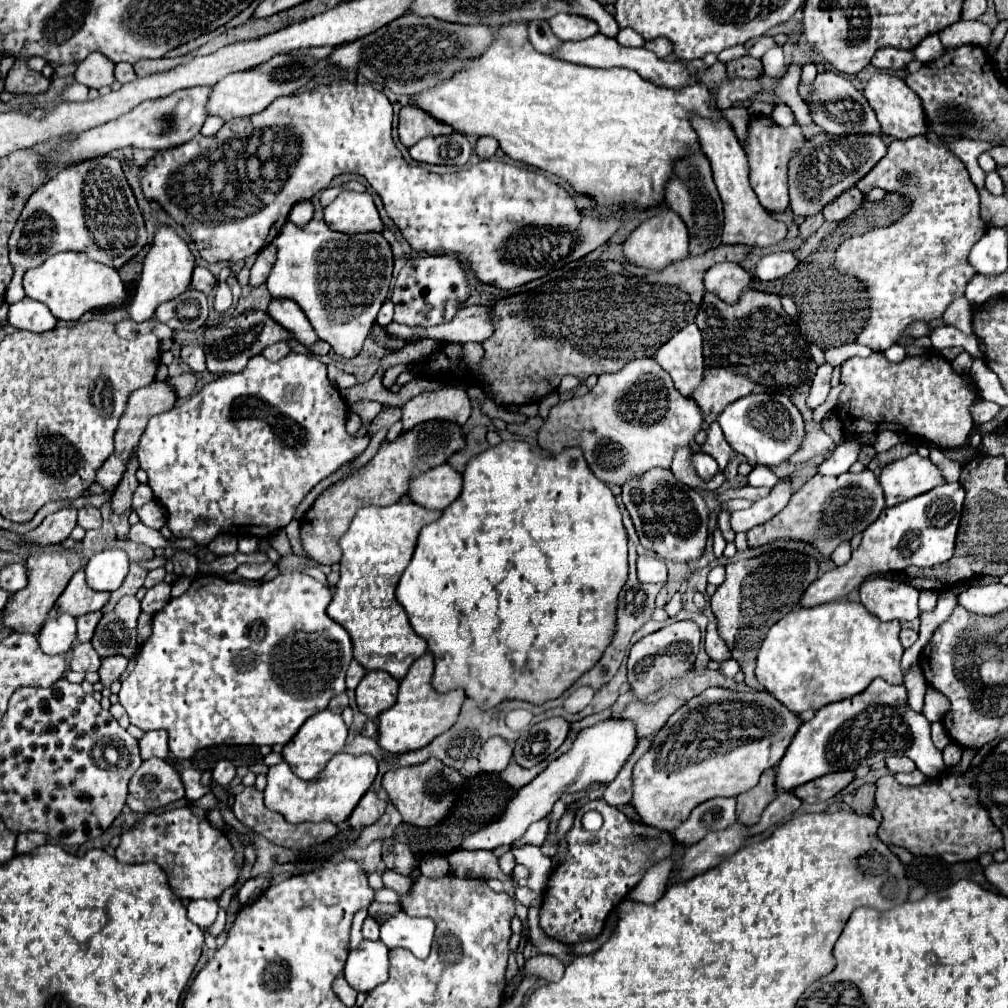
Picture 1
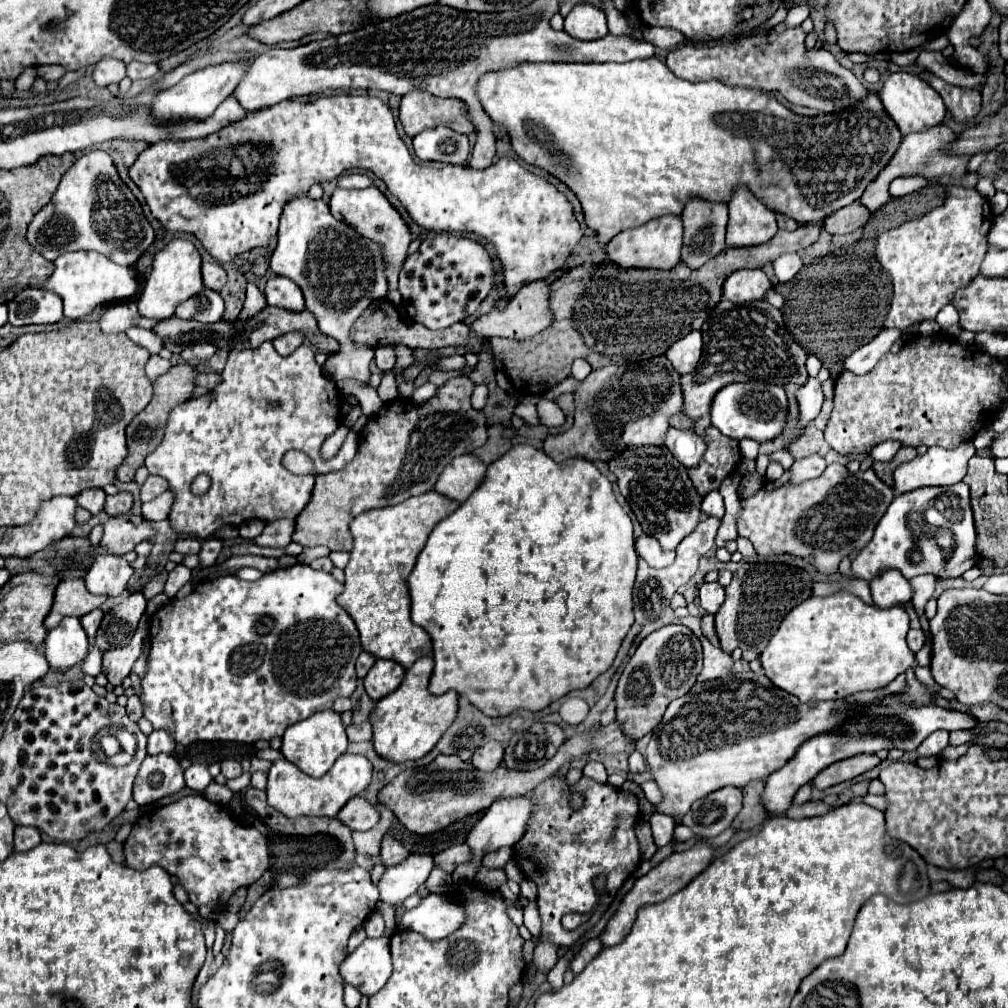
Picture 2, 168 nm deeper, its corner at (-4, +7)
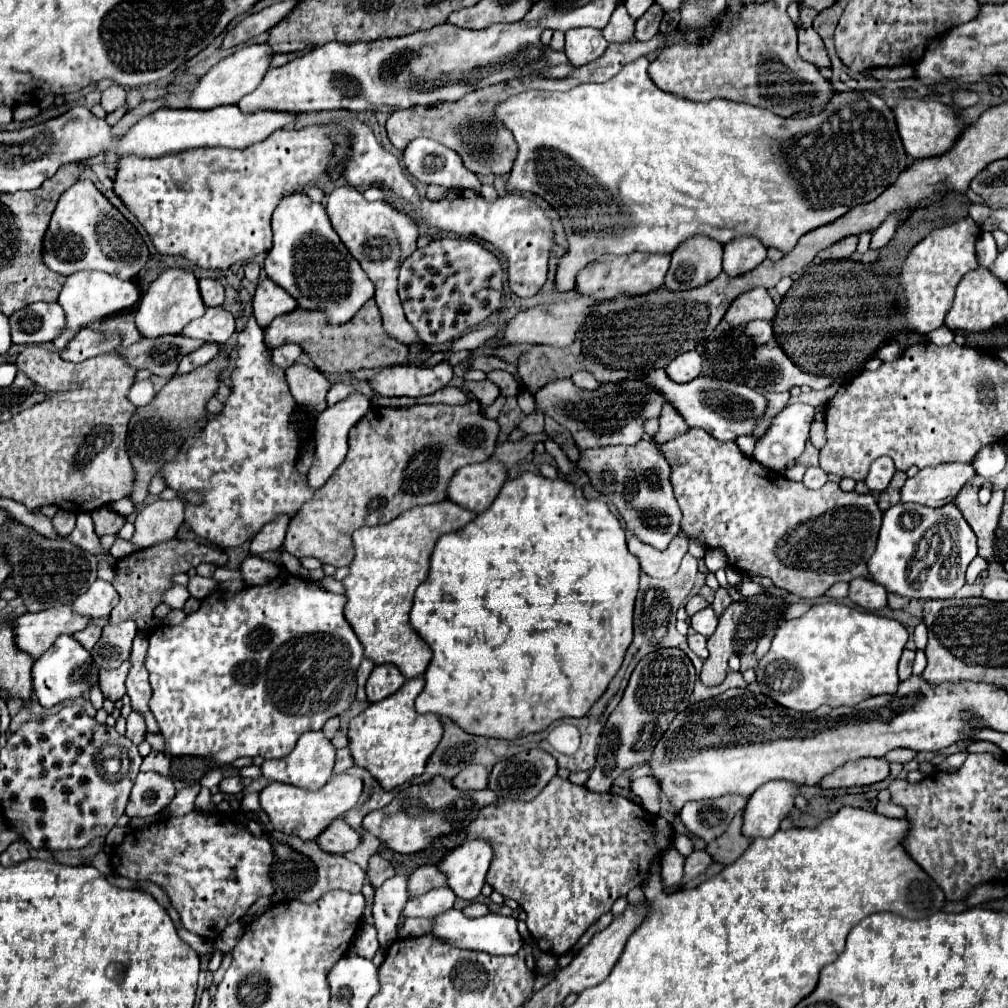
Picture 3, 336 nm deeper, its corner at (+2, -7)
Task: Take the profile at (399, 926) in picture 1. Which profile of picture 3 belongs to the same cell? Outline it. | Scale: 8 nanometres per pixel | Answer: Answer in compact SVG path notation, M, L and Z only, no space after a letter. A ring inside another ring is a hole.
M450 909L450 911L444 911L438 917L434 917L430 935L434 935L440 941L446 941L452 947L488 951L492 955L516 955L516 951L524 945L520 933L516 929L516 919L514 917L504 917L504 915L498 915L498 913L488 913L488 915L478 917L478 919L468 919L460 911Z

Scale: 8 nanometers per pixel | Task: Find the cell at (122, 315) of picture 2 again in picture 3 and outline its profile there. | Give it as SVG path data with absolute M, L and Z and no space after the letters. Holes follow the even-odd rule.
M82 329L68 345L66 349L60 353L66 361L74 361L80 363L84 359L102 355L106 351L118 349L120 343L120 335L100 335L100 331L92 331L92 329Z

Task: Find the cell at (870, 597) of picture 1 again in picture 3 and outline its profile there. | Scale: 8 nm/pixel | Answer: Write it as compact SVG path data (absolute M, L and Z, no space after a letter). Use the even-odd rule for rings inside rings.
M864 577L850 581L848 597L852 603L860 605L866 611L880 611L888 605L888 591L882 585L876 585Z

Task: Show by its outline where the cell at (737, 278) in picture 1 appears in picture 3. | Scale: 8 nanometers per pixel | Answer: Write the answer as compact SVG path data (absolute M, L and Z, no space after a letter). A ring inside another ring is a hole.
M756 287L752 291L746 291L744 295L738 295L730 303L724 319L732 327L738 327L738 325L746 325L754 319L770 321L774 317L774 313L776 313L776 305L774 305L772 297L768 295L768 291L764 287Z

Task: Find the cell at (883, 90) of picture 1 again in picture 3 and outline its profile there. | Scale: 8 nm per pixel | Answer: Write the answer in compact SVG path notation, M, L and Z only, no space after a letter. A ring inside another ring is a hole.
M900 99L892 111L894 111L898 135L904 143L904 149L914 159L924 159L924 157L934 157L934 155L946 153L964 129L962 121L956 117L956 113L948 105L938 103L938 101Z

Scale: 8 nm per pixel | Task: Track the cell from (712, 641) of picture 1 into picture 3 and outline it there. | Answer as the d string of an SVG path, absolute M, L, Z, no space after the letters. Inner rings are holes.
M692 633L688 637L688 645L690 649L700 657L700 659L706 659L708 657L708 649L706 649L706 637L700 635L700 633Z

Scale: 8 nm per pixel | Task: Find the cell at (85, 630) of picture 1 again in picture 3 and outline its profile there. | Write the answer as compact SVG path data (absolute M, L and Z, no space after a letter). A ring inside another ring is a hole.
M88 625L86 629L82 629L82 631L74 633L74 637L76 637L76 641L78 641L82 647L86 647L86 649L90 651L90 649L96 645L96 641L100 639L100 633L102 633L102 627Z

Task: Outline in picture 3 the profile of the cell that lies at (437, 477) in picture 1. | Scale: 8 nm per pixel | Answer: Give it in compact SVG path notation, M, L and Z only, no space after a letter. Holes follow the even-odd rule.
M484 461L462 467L448 483L448 501L482 513L496 499L506 481L506 469L498 461Z

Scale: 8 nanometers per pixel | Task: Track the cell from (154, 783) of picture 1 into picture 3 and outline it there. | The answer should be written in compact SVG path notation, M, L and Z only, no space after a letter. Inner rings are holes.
M140 773L134 781L130 801L126 807L128 817L150 817L168 807L174 799L174 783L170 777L160 773Z

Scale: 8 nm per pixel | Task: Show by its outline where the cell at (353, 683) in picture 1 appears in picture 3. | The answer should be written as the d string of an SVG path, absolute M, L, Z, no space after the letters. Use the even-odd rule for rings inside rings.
M364 659L364 661L360 663L360 666L356 671L356 680L358 687L360 687L360 689L364 687L364 681L368 679L368 675L370 675L370 671L372 671L372 667L374 667L374 663L372 663L370 659Z

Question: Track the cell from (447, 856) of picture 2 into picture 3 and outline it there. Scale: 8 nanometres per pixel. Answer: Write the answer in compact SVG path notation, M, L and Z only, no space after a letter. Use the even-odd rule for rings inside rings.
M436 865L418 867L410 875L410 883L408 883L410 897L422 895L422 893L426 893L430 889L436 889L436 887L446 887L446 875Z

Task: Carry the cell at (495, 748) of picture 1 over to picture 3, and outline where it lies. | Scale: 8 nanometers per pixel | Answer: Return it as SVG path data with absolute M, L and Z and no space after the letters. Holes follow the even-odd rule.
M468 765L452 779L452 783L458 789L484 789L488 785L488 775L490 771L484 765Z

